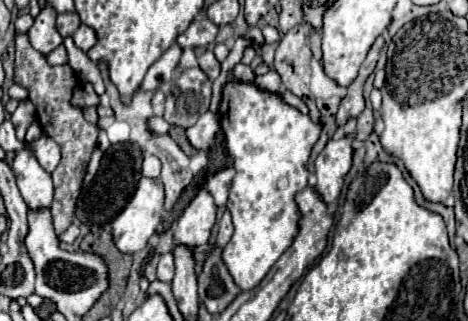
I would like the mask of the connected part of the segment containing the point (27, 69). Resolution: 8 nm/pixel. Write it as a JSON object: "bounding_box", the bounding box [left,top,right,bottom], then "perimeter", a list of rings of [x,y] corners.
{"bounding_box":[16,34,98,236],"perimeter":[[[26,34],[16,36],[16,82],[30,88],[30,100],[36,106],[36,114],[40,120],[40,126],[44,134],[48,134],[52,140],[58,142],[62,148],[62,160],[58,168],[52,172],[54,180],[54,202],[52,202],[52,220],[54,220],[54,232],[60,236],[66,232],[66,228],[72,224],[76,200],[80,196],[82,178],[86,174],[88,160],[98,144],[98,126],[88,122],[80,108],[70,104],[72,88],[76,86],[76,72],[70,72],[70,66],[50,66],[38,50],[32,48]]]}

